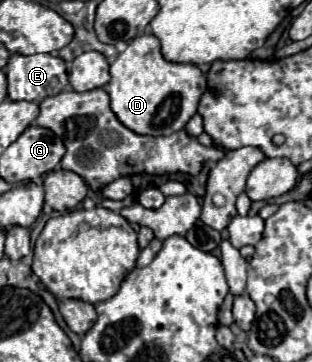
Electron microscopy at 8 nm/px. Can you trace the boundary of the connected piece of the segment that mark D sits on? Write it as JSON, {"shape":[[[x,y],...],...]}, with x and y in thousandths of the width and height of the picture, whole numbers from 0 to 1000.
{"shape":[[[497,97],[433,102],[413,130],[381,146],[381,157],[356,174],[356,224],[337,235],[337,251],[356,268],[356,301],[375,329],[446,373],[548,373],[593,351],[593,340],[631,312],[631,285],[663,246],[663,218],[631,180],[548,174],[522,163],[516,124]]]}

